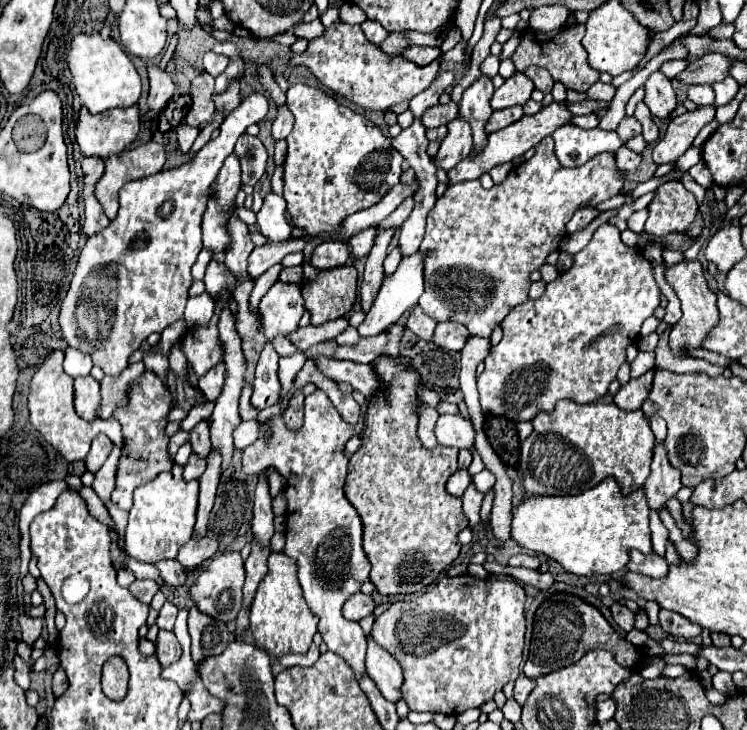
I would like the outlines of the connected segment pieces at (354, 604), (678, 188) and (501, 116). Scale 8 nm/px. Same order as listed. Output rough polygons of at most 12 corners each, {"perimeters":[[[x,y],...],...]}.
{"perimeters":[[[362,592],[344,602],[344,618],[362,620],[372,614],[374,600]],[[678,180],[658,188],[646,232],[686,230],[698,212]],[[520,106],[496,110],[486,122],[488,134],[518,122]]]}

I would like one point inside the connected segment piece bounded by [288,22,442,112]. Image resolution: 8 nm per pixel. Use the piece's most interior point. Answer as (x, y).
(342, 59)

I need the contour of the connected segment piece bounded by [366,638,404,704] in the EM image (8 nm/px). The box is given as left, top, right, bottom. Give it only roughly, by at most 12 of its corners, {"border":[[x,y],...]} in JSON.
{"border":[[368,638],[366,672],[386,700],[402,698],[402,668]]}

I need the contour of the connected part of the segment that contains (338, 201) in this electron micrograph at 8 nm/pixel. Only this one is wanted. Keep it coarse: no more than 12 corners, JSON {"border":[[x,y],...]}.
{"border":[[322,90],[286,104],[284,200],[338,232],[400,182],[378,126]]}

